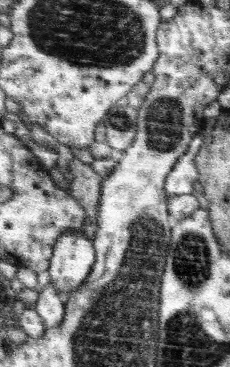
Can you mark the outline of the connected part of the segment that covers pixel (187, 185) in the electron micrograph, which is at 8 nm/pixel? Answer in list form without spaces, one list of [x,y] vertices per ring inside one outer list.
[[[197,134],[192,139],[192,143],[189,144],[188,151],[177,161],[172,171],[168,173],[168,179],[164,185],[168,199],[194,191],[193,183],[199,180],[199,168],[195,160],[204,147],[203,135]]]

